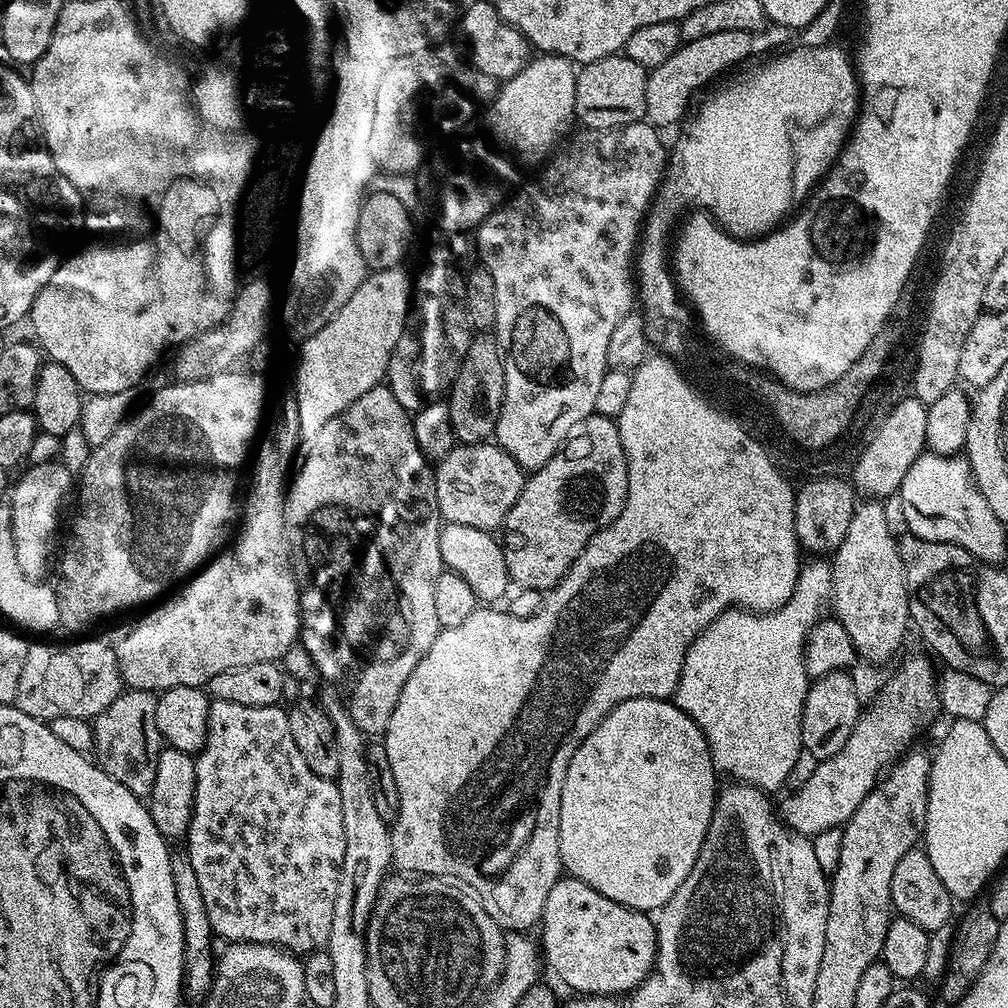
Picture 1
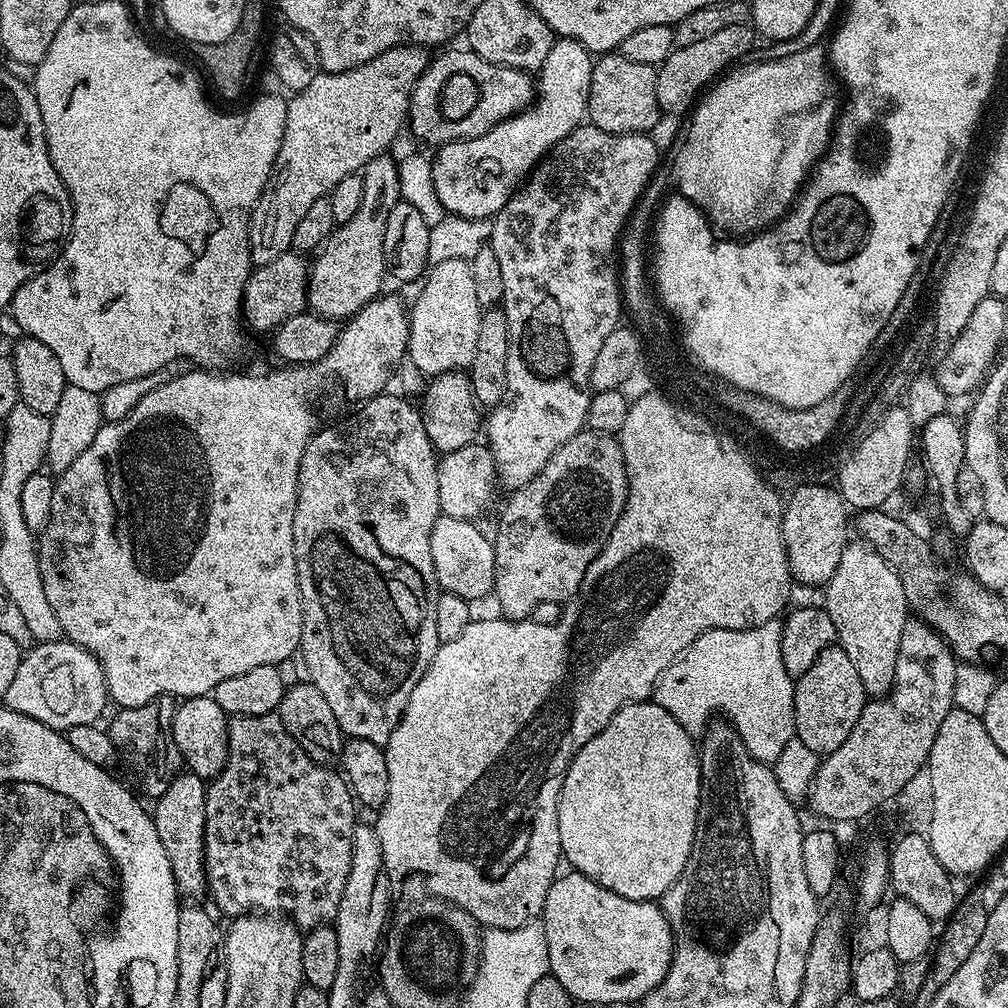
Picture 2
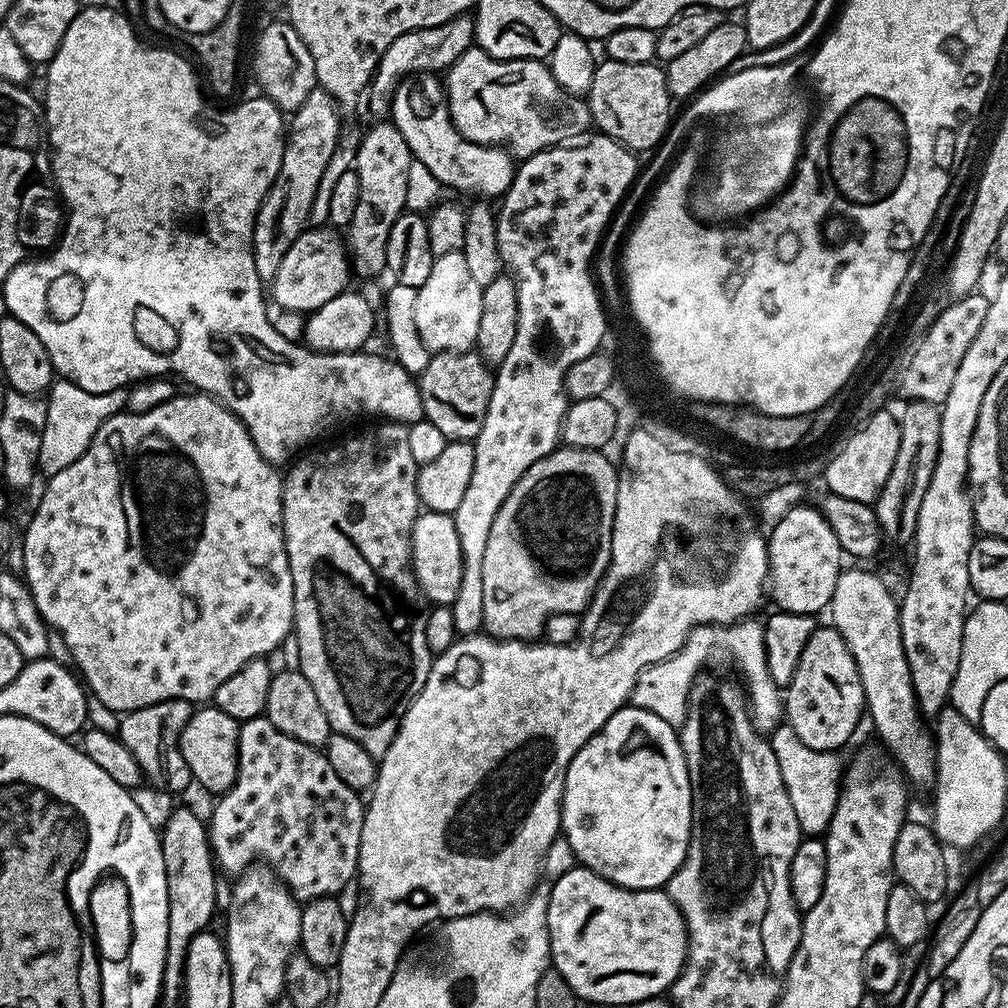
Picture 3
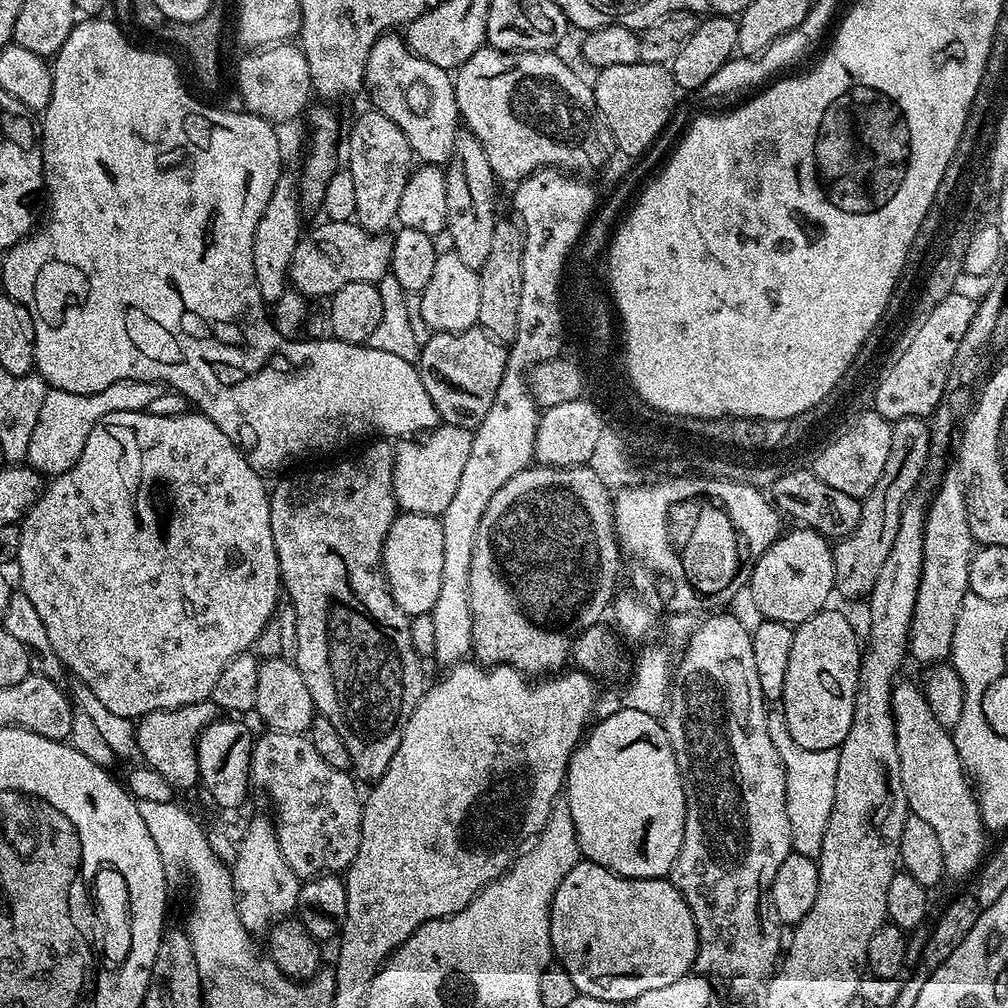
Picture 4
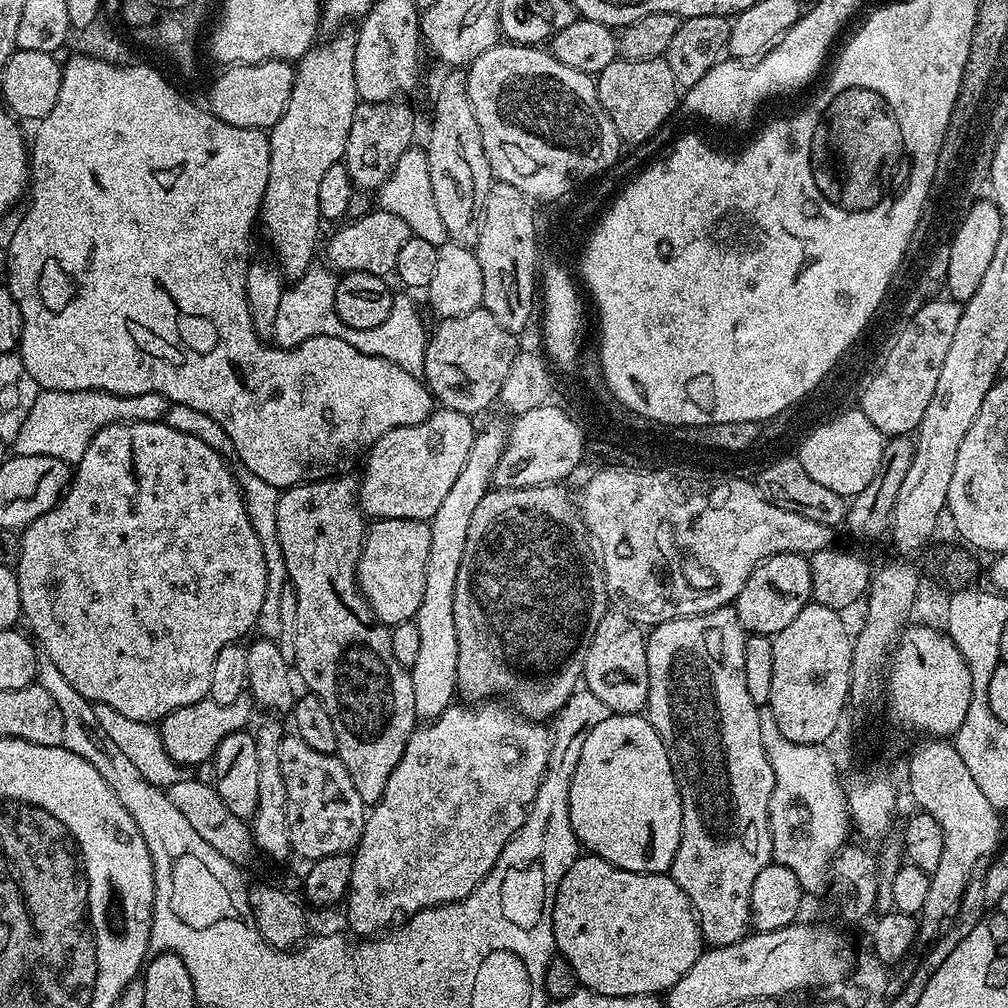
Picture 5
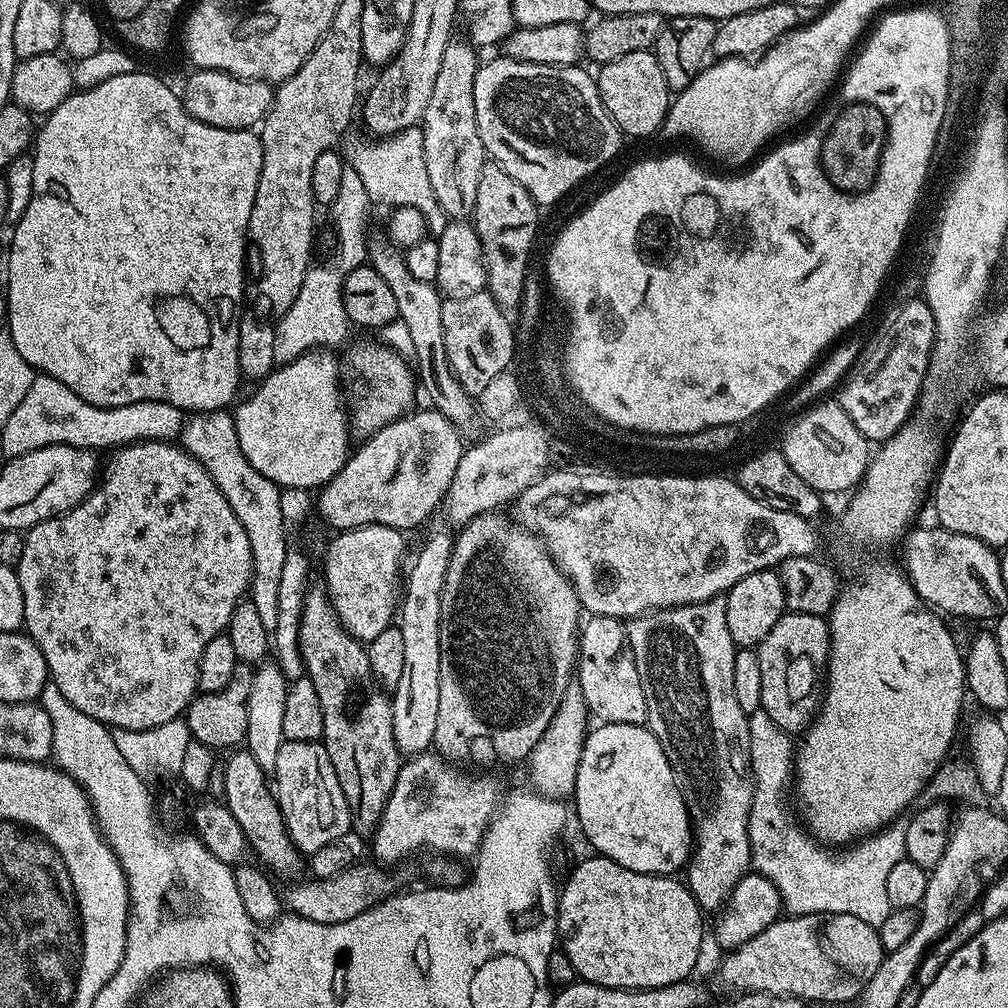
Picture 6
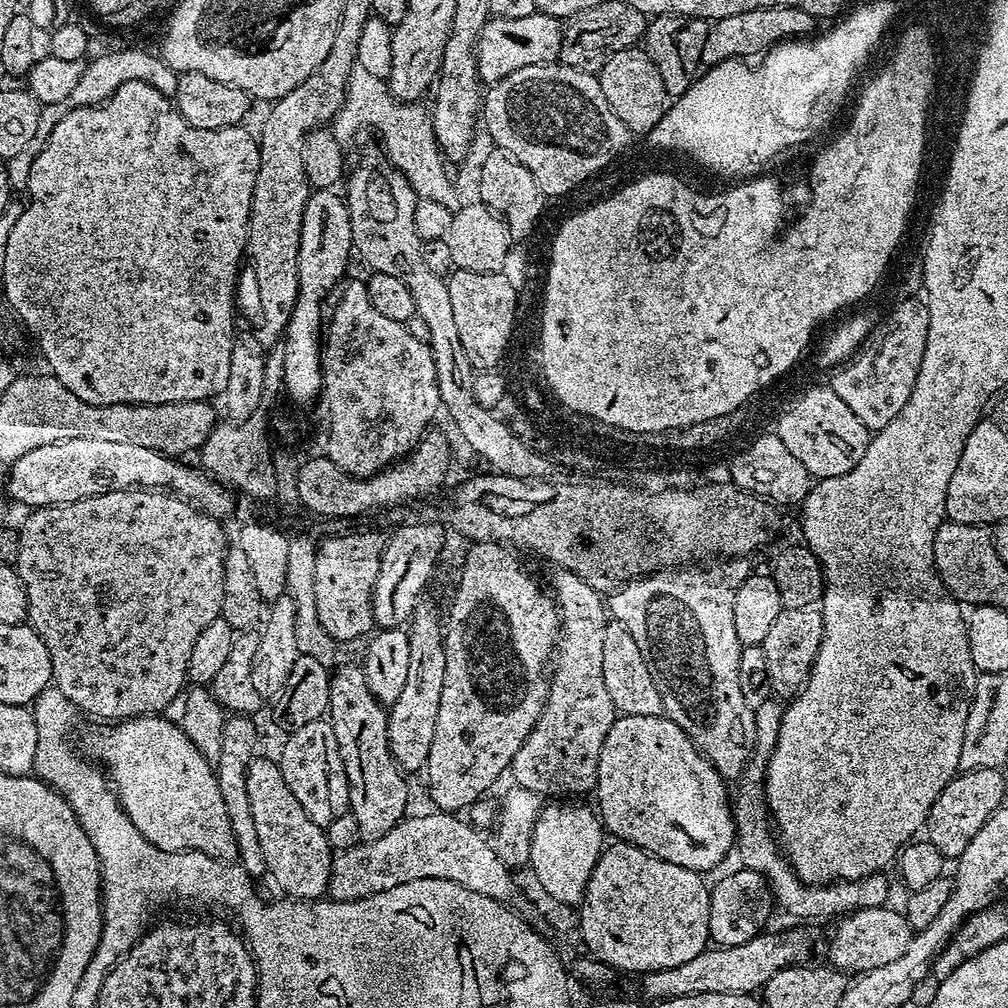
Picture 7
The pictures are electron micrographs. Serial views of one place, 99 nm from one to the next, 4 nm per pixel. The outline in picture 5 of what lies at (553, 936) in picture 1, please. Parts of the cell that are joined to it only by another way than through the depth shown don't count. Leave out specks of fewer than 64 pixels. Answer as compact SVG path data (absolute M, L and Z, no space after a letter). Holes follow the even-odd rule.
M581 854L556 891L552 929L556 952L574 966L577 981L598 994L664 994L694 966L702 951L700 921L690 898L663 872L622 870L600 856Z

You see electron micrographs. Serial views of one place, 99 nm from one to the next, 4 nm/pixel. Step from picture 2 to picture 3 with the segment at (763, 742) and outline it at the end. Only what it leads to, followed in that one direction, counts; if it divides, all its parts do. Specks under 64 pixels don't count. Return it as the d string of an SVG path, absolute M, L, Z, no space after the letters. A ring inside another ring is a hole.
M745 618L727 626L715 622L698 625L688 635L684 645L664 660L662 667L649 666L638 674L638 682L634 682L632 691L631 707L650 710L650 714L658 714L662 722L670 722L672 728L679 730L686 722L692 684L715 656L729 656L736 663L757 732L773 732L785 719L784 698L781 688L776 685L774 678L770 678L770 670L766 666L764 626L756 618Z

